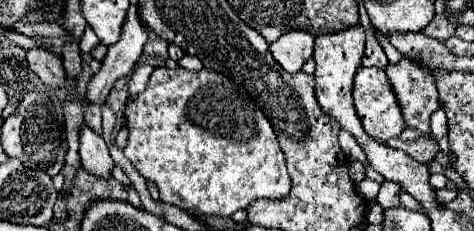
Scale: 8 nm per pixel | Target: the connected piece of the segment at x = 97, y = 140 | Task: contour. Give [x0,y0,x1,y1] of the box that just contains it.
[78,125,114,177]

